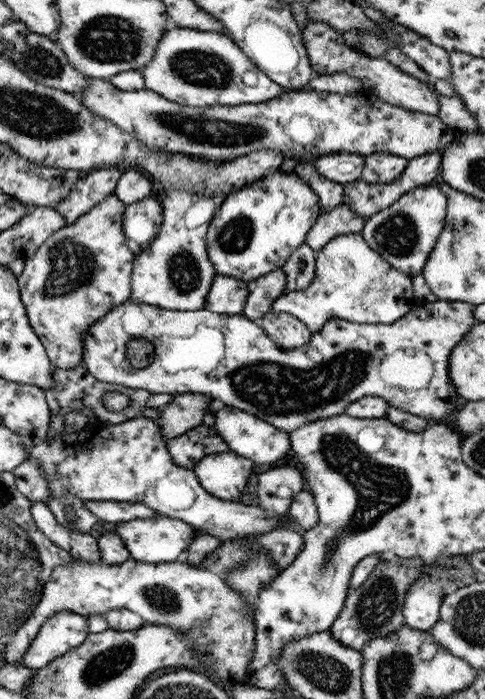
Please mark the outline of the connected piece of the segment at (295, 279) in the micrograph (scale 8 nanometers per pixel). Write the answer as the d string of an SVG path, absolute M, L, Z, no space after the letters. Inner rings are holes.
M304 243L299 244L280 266L284 274L284 294L305 290L314 275L315 251Z

